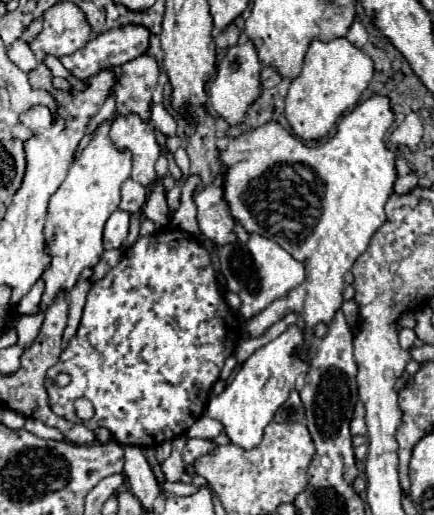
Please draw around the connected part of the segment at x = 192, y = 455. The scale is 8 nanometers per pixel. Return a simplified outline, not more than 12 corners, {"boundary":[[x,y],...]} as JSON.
{"boundary":[[190,438],[182,450],[186,464],[192,464],[216,444],[212,440]]}

